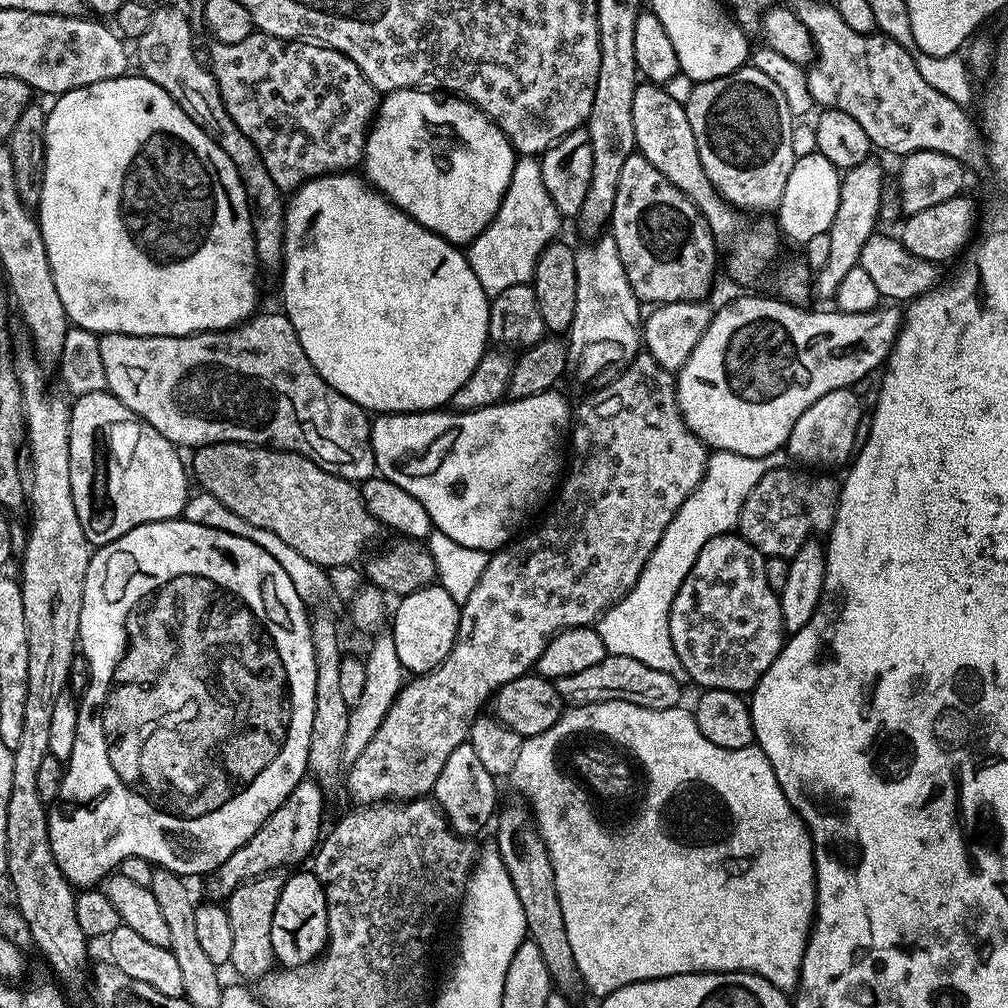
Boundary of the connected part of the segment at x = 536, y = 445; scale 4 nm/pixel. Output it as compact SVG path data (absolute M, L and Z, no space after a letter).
M560 390L473 412L433 410L380 414L371 421L376 470L385 480L394 482L394 486L402 486L406 494L414 494L426 506L433 529L444 534L455 547L491 554L509 543L521 531L519 528L527 522L528 515L538 511L540 503L557 491L566 468L573 419L573 405L568 405Z

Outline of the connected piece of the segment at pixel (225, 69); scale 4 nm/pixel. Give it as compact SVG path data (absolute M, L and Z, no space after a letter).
M259 30L253 31L252 35L246 38L242 38L242 42L234 42L233 44L213 43L211 47L210 67L218 82L222 102L226 106L230 118L234 118L234 126L238 126L238 130L242 130L242 134L246 134L246 138L250 138L250 142L254 142L254 146L258 146L258 154L262 154L262 162L266 162L266 170L270 170L270 178L274 178L274 182L281 192L291 194L301 184L305 184L307 180L326 176L330 172L356 170L363 165L368 129L372 127L378 111L378 93L375 86L364 77L362 70L358 70L358 66L354 66L354 62L350 62L350 58L346 58L338 50L327 48L324 44L306 40L279 40L277 36L268 36Z

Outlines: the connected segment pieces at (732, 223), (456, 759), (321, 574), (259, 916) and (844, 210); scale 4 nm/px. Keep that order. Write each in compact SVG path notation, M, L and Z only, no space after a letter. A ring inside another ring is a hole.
M647 82L637 83L634 90L634 138L639 155L645 156L696 209L704 215L717 241L728 243L732 253L728 256L728 272L740 284L752 284L772 264L782 243L777 221L772 218L745 218L732 205L725 202L718 190L706 178L702 162L698 158L698 142L694 142L694 130L690 130L690 118L683 104L670 98L667 87Z
M465 742L456 747L450 758L446 758L446 766L442 766L442 774L438 774L438 782L433 786L431 795L443 810L448 824L459 836L476 838L488 823L488 827L493 823L497 815L496 784L497 777L482 766L474 746Z
M203 490L197 491L188 499L187 505L182 513L183 519L190 522L195 522L202 526L210 526L211 529L224 530L227 533L234 534L235 536L246 538L248 541L254 542L270 554L272 558L281 566L282 570L290 577L290 582L294 584L294 590L297 591L298 596L304 600L306 604L312 604L318 600L326 600L330 596L333 597L334 586L329 576L329 573L321 568L319 564L310 562L308 558L302 557L292 546L286 545L282 538L273 534L270 530L264 530L258 526L251 526L250 522L245 519L239 518L238 514L234 514L228 507L224 507L218 498L214 498L208 492Z
M280 874L260 876L257 880L238 886L227 897L226 907L230 914L230 930L234 934L234 950L230 961L233 968L245 981L259 982L267 972L273 971L276 964L274 946L270 942L270 926L274 922L274 906L278 906L280 891L285 877Z
M869 158L858 166L847 169L840 177L841 197L834 222L827 234L830 238L830 255L826 266L814 276L814 296L818 301L831 301L836 295L838 286L842 286L842 278L850 274L860 263L862 246L877 231L876 218L880 214L880 203L884 200L884 168Z

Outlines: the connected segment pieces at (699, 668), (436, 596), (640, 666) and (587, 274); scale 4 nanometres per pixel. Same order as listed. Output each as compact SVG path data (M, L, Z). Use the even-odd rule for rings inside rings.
M739 534L710 538L710 542L702 546L702 554L698 554L670 606L670 642L674 642L674 650L688 671L688 680L701 684L701 689L721 688L741 694L751 693L786 643L782 606L778 592L771 589L766 580L765 559Z
M429 586L401 595L390 631L405 673L423 674L440 667L460 636L460 604L444 586Z
M607 654L602 658L602 662L586 666L586 670L578 670L571 676L563 677L559 685L560 695L572 706L621 700L654 710L677 707L681 703L680 688L682 688L681 681L675 680L673 676L665 674L662 670L653 670L651 666L646 666L646 662L638 662L638 658Z
M597 235L585 248L577 247L576 265L578 302L574 306L574 322L566 333L574 368L576 364L576 376L580 380L619 376L642 348L642 301L634 294L626 278L612 235Z

